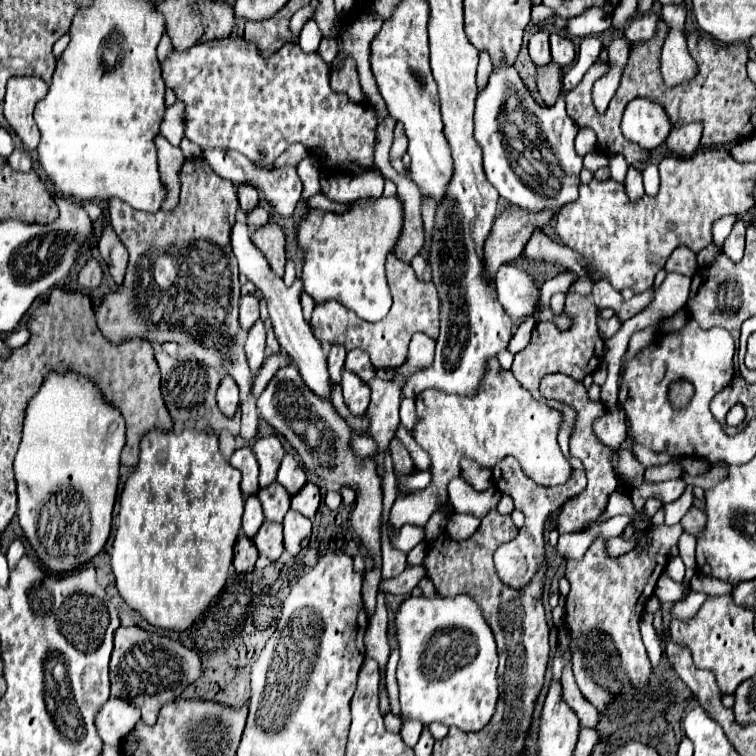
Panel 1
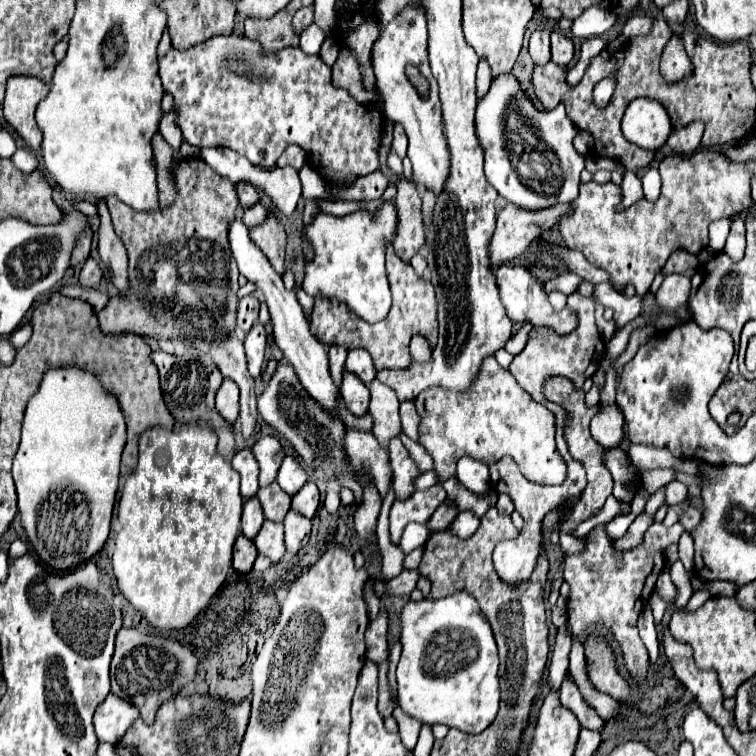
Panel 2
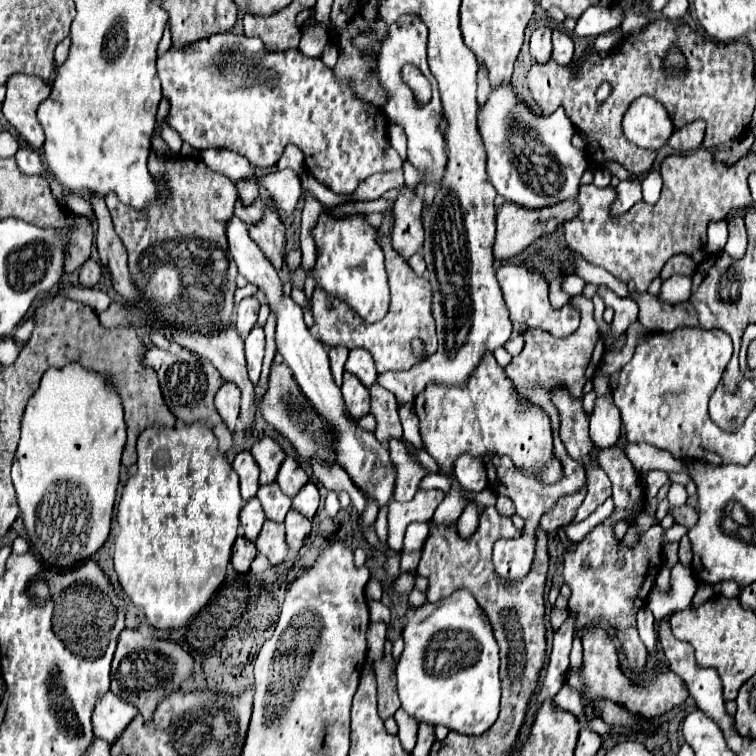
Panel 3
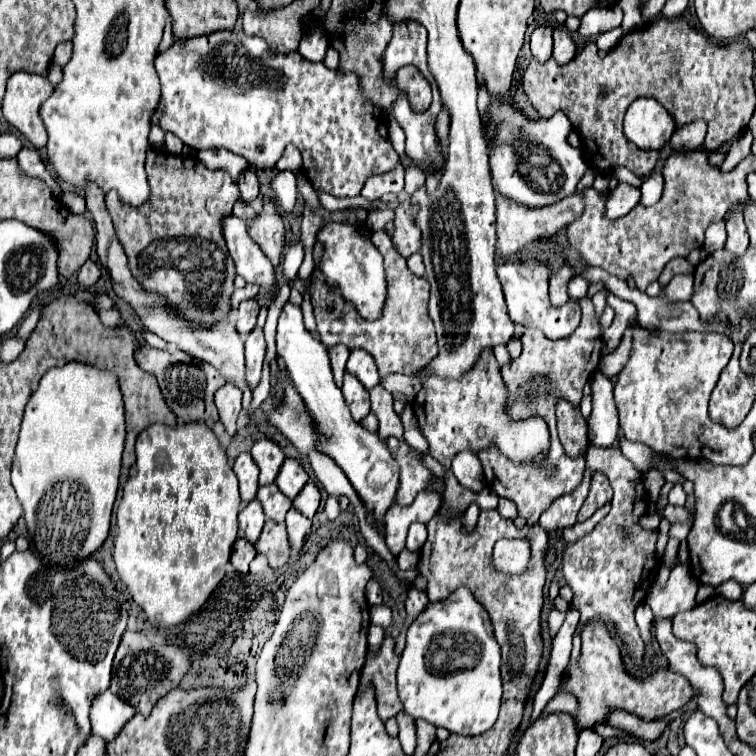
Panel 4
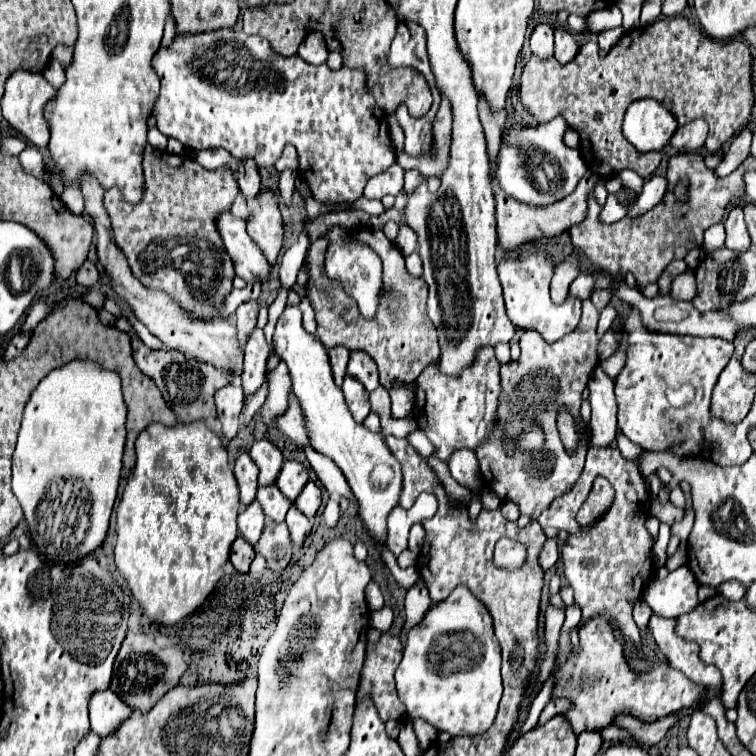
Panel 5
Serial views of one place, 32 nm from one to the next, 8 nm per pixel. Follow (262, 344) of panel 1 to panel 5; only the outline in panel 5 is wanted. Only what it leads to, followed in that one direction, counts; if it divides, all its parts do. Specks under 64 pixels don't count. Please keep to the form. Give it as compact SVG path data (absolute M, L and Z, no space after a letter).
M256 328L244 346L244 372L242 372L242 386L246 394L254 394L262 382L266 372L266 358L268 358L268 342L264 340L264 332Z

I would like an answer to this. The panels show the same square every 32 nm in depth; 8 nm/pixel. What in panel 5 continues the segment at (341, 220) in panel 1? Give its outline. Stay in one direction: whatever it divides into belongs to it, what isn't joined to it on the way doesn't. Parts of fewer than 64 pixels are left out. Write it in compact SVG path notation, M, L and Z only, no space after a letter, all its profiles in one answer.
M332 226L324 236L324 240L328 240L328 250L326 250L326 260L324 260L324 270L328 274L330 280L338 280L344 288L344 292L356 300L358 310L364 318L372 320L372 316L376 316L378 306L380 306L380 298L382 298L382 264L380 264L380 256L368 248L368 244L364 242L356 242L354 240L354 232L352 228L342 228L342 226Z

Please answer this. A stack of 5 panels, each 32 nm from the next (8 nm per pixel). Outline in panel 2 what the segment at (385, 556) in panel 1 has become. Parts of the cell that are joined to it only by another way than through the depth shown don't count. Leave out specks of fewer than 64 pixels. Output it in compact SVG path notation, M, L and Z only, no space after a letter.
M390 484L388 488L388 496L382 502L382 512L380 512L380 520L378 520L378 546L382 552L382 576L398 576L404 570L404 552L398 550L398 546L394 546L390 542L388 536L388 512L392 502L396 500L394 496L394 488Z

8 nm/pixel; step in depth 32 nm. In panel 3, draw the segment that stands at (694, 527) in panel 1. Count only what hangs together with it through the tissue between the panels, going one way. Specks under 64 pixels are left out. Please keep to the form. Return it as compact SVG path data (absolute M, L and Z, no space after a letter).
M680 506L680 508L670 508L678 524L684 524L686 528L692 528L696 524L696 508L690 506Z

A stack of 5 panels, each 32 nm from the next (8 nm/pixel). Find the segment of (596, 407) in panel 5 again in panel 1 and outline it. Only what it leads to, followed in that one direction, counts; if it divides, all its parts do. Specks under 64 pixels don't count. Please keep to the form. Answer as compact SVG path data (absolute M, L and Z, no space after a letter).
M620 406L606 408L606 414L594 422L596 436L608 446L622 446L628 436L628 424Z

